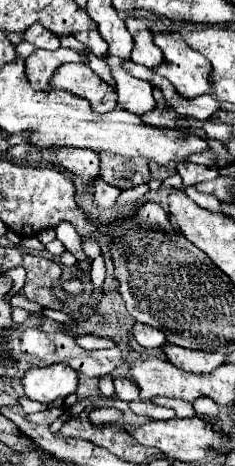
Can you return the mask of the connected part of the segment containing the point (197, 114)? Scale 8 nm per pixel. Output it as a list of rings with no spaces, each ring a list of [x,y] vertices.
[[[131,60],[123,62],[123,66],[131,76],[137,76],[139,80],[151,84],[153,88],[159,88],[163,92],[163,98],[167,100],[167,104],[171,104],[171,108],[179,116],[189,116],[189,118],[195,118],[195,120],[207,120],[213,112],[219,110],[219,102],[215,98],[211,98],[209,94],[203,94],[199,98],[183,98],[181,94],[175,92],[171,82],[167,82],[163,76],[159,76],[155,72],[149,72],[149,68],[137,66]]]

